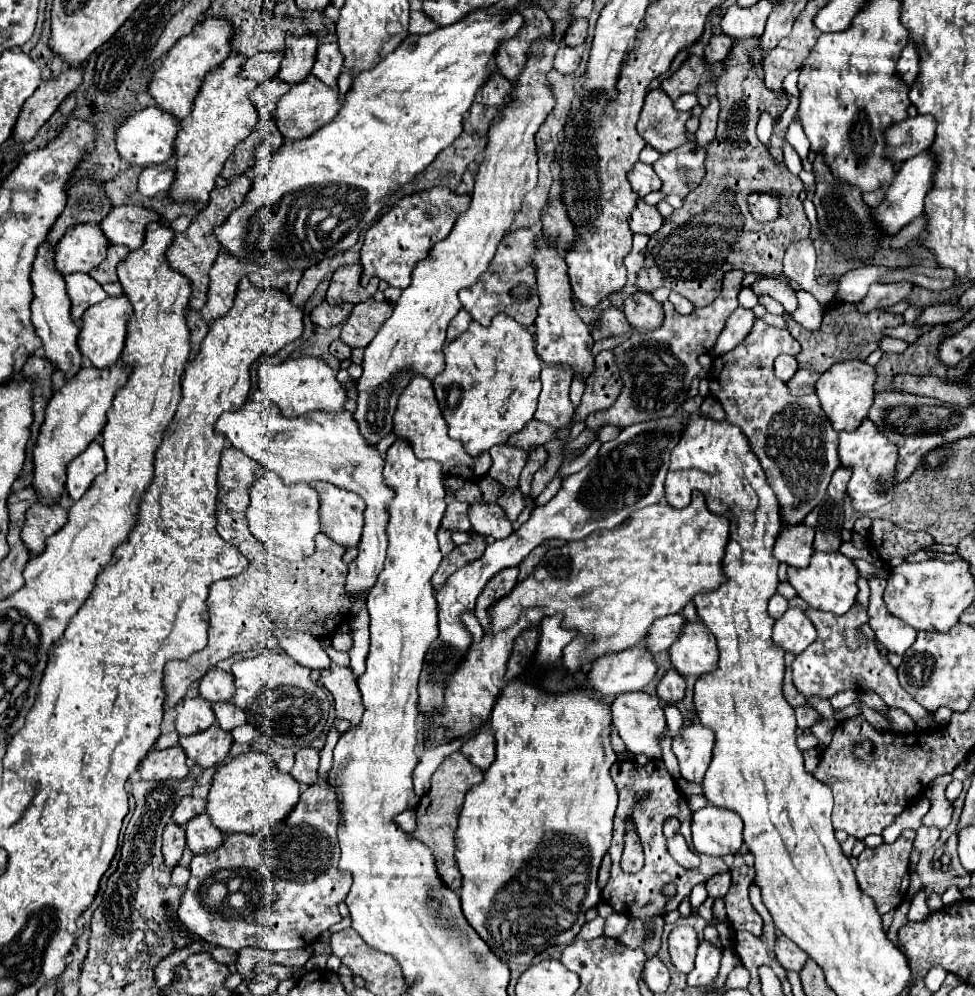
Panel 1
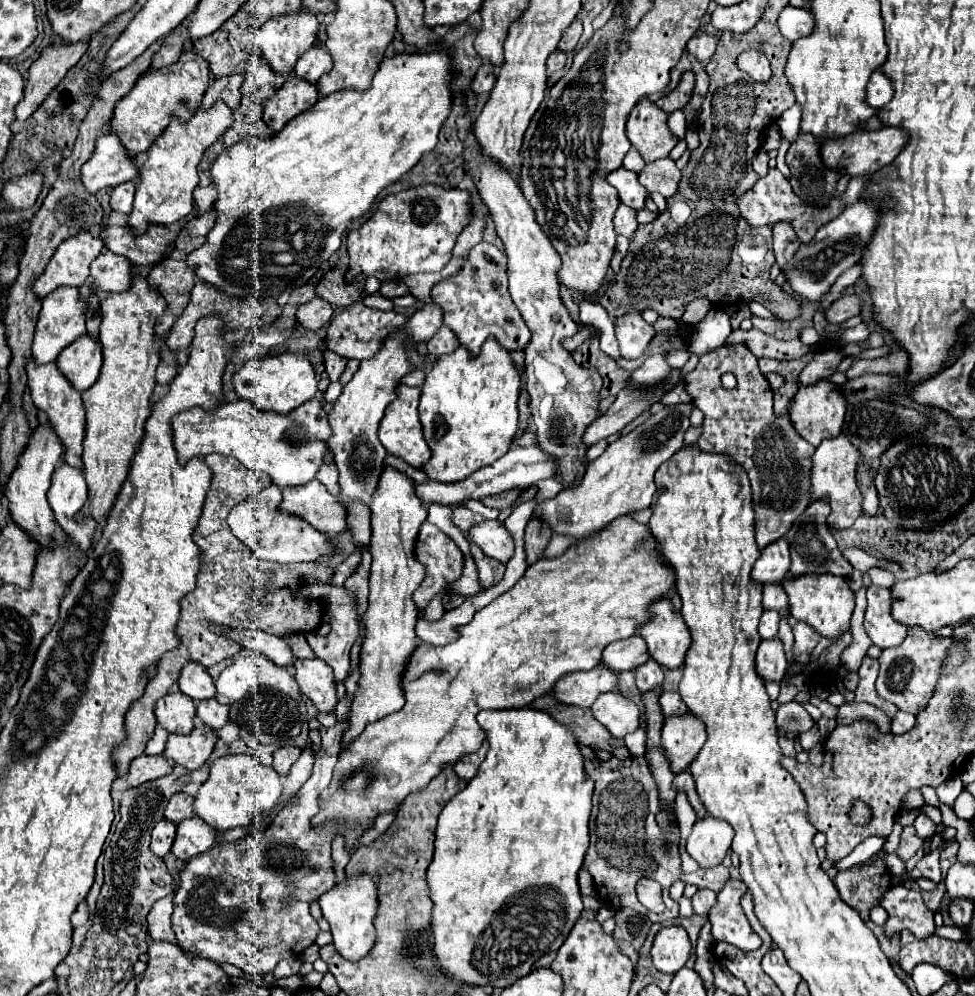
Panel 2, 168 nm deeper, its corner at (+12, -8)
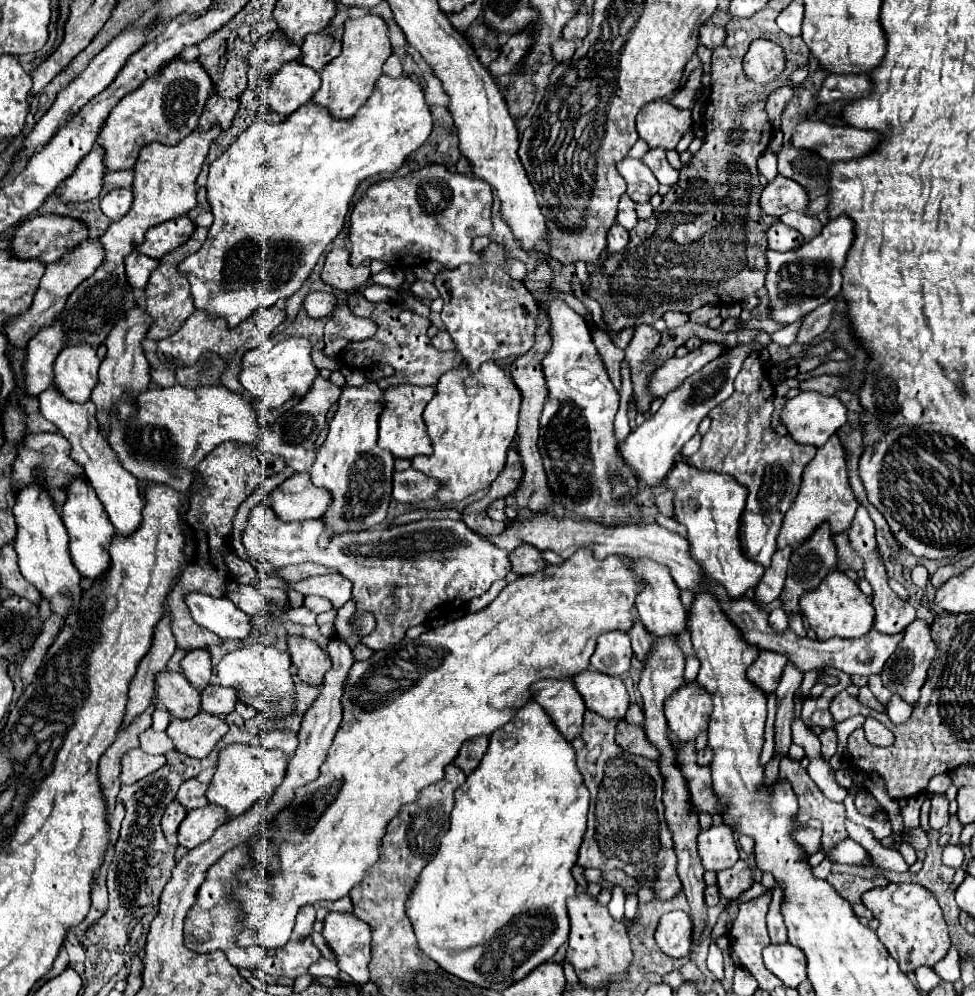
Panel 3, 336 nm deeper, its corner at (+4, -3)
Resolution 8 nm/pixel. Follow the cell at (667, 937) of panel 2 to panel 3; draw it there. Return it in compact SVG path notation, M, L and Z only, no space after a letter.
M675 910L663 914L655 930L657 946L671 958L683 958L691 952L691 918L689 914Z

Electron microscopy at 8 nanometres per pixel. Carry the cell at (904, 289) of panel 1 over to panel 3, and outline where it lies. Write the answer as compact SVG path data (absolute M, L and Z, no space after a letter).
M829 300L829 302L825 302L823 306L815 308L811 314L807 314L807 316L803 318L801 330L797 332L797 342L799 342L799 344L809 344L815 336L819 336L819 334L829 326L833 308L835 308L835 300Z

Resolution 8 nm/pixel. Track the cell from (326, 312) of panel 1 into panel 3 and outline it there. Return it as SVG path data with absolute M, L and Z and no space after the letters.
M309 292L303 306L311 318L327 318L335 310L337 298L331 292Z

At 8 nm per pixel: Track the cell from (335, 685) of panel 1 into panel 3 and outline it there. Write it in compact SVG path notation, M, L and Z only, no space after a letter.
M287 636L287 646L291 664L297 666L299 680L311 686L321 686L325 672L331 668L327 652L321 650L313 640L307 640L303 636Z

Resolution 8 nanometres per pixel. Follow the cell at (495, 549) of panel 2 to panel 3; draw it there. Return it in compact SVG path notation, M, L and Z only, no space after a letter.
M525 544L523 548L517 548L515 552L511 552L511 566L513 566L513 572L517 574L535 574L543 570L547 562L543 560L537 548L531 548L529 544Z

